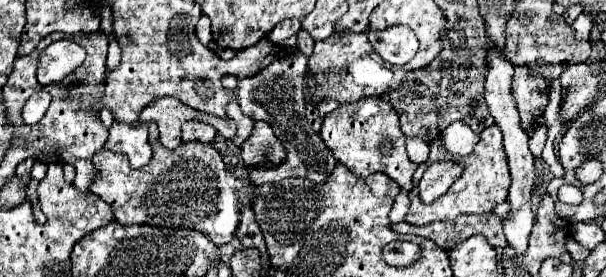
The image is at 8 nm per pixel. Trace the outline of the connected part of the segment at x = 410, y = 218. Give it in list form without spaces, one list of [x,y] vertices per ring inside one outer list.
[[[493,124],[491,128],[485,128],[481,132],[481,140],[479,144],[473,148],[473,152],[469,156],[463,156],[463,158],[455,158],[451,162],[463,166],[463,172],[461,176],[453,182],[453,186],[447,190],[447,194],[443,194],[439,200],[431,202],[431,204],[423,204],[419,200],[419,194],[417,194],[417,182],[421,178],[421,174],[429,168],[429,164],[433,164],[435,160],[441,160],[445,158],[447,152],[437,146],[437,140],[431,142],[431,154],[429,154],[429,160],[423,162],[415,176],[413,176],[413,190],[409,192],[409,198],[411,198],[411,206],[409,206],[409,212],[405,216],[405,222],[407,224],[415,224],[415,226],[423,226],[423,224],[429,224],[429,222],[435,222],[435,220],[447,220],[447,218],[455,218],[459,214],[487,214],[493,210],[495,204],[499,202],[505,202],[507,194],[509,194],[509,184],[511,184],[511,176],[509,176],[509,168],[507,168],[507,156],[503,152],[503,140],[501,140],[501,132],[499,128]]]

